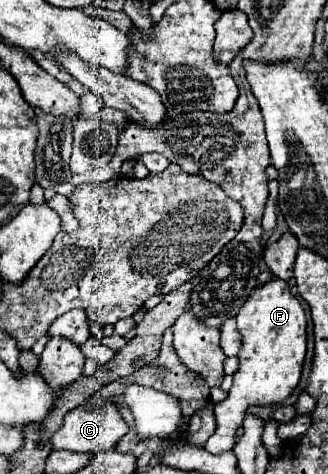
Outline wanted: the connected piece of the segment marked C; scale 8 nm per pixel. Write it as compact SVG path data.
M106 402L106 406L98 404L98 406L90 406L90 410L84 410L84 408L86 406L78 406L64 416L62 428L52 436L54 450L98 454L98 452L106 452L106 450L114 448L118 444L118 440L128 432L128 424L124 422L124 418L120 416L120 412L114 404Z

